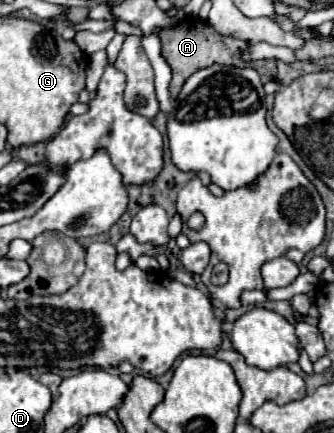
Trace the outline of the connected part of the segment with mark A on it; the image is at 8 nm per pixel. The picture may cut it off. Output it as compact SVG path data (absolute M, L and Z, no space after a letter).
M188 16L184 18L182 22L178 22L176 26L172 28L166 28L164 32L160 32L160 44L162 44L162 56L166 58L166 62L170 64L172 68L172 82L170 82L170 96L176 98L180 94L180 88L184 84L184 80L200 70L200 68L206 68L206 66L212 66L212 64L224 64L224 66L254 66L262 78L262 82L268 82L268 80L274 80L276 78L276 64L274 60L260 60L260 62L242 62L238 52L234 50L240 50L246 46L246 42L242 40L234 40L234 38L226 38L226 36L220 36L210 24L206 22L198 22L194 16Z

